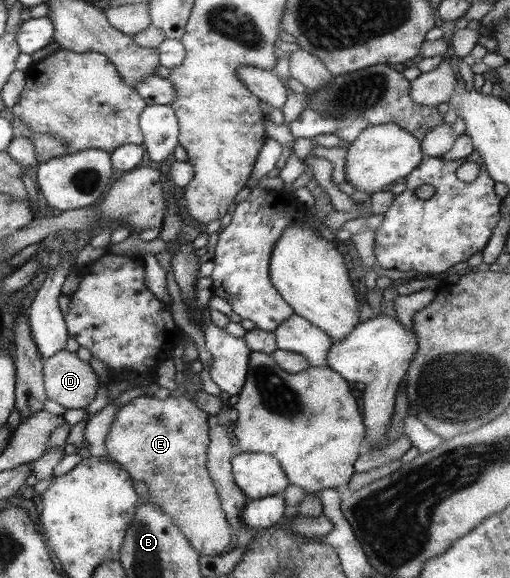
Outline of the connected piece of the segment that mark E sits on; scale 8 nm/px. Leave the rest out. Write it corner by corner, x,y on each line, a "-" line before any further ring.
151,395
142,396
135,398
129,402
126,406
123,406
122,409
117,413
114,423
112,424
111,430
108,432
105,446
107,447
107,452
109,453
110,458
115,462
119,463
129,474
130,477
135,482
144,482
147,483
149,487
150,495
152,496
147,503
155,503
157,506
160,506
171,518
174,520
174,523
179,526
181,532
184,532
184,535
189,539
191,546
199,552
200,555
221,555
226,552
227,546
231,544
231,534
229,533
228,520
225,514
225,511
222,509
222,502
213,484
212,478
210,477
209,471
206,467
207,462
207,445
209,444
209,435
208,435
208,426
207,419
209,415
196,406
196,403
183,395
172,395
166,400
156,400

